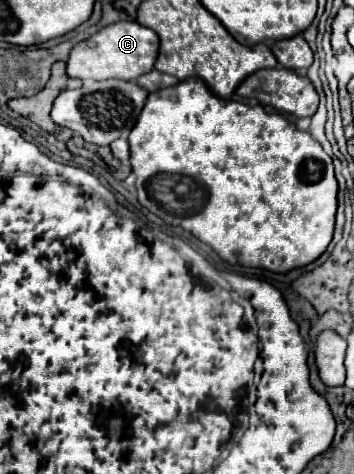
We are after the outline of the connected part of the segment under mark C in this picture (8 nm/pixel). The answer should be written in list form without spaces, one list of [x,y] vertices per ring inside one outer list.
[[[120,21],[108,25],[94,33],[90,39],[78,43],[68,59],[68,75],[76,79],[122,79],[122,81],[136,81],[140,75],[146,75],[154,69],[158,55],[158,35],[138,25],[136,21]]]

